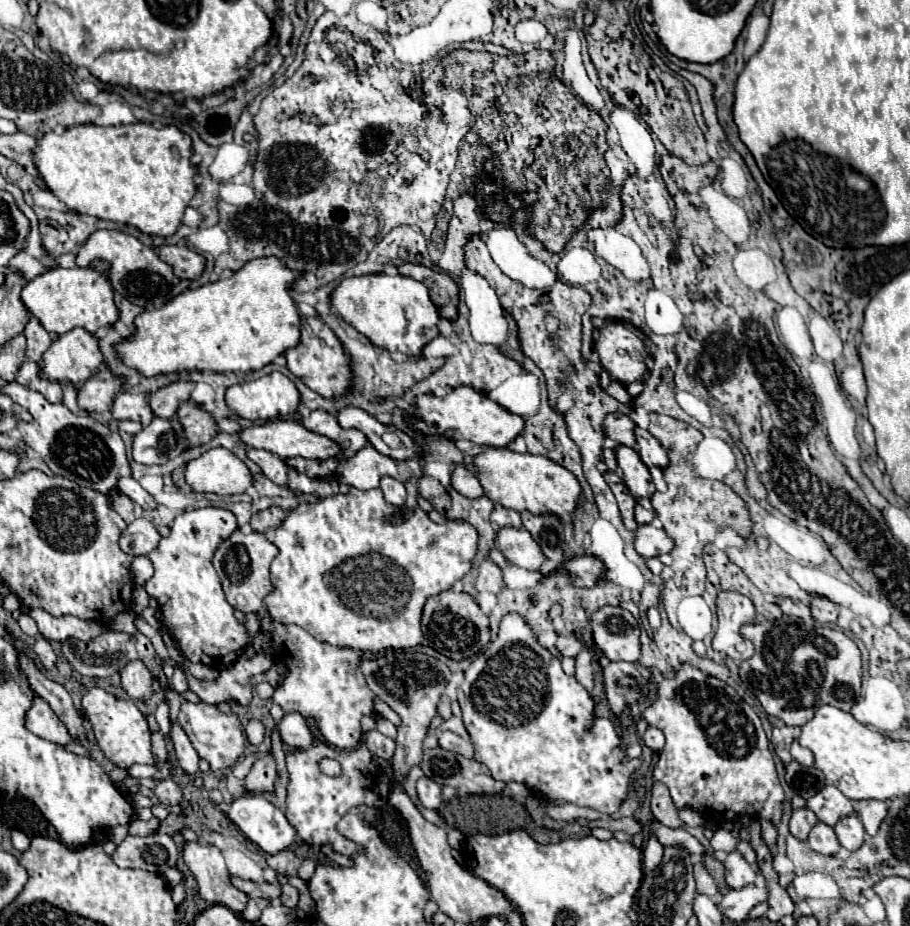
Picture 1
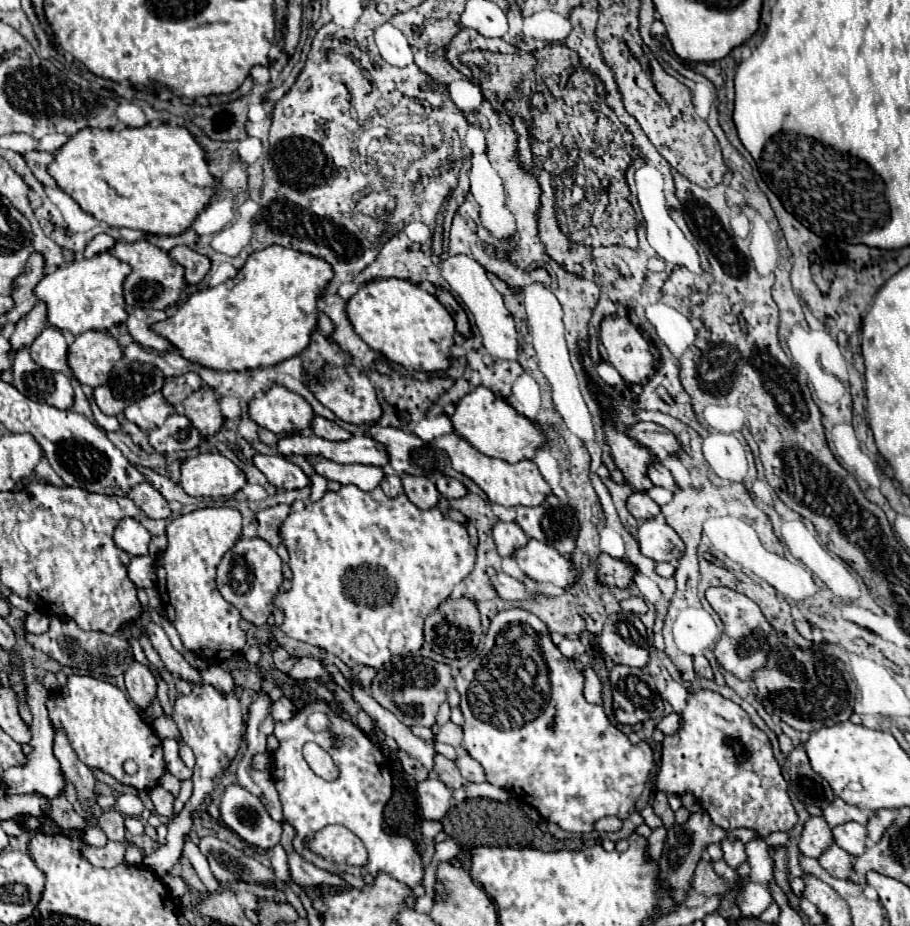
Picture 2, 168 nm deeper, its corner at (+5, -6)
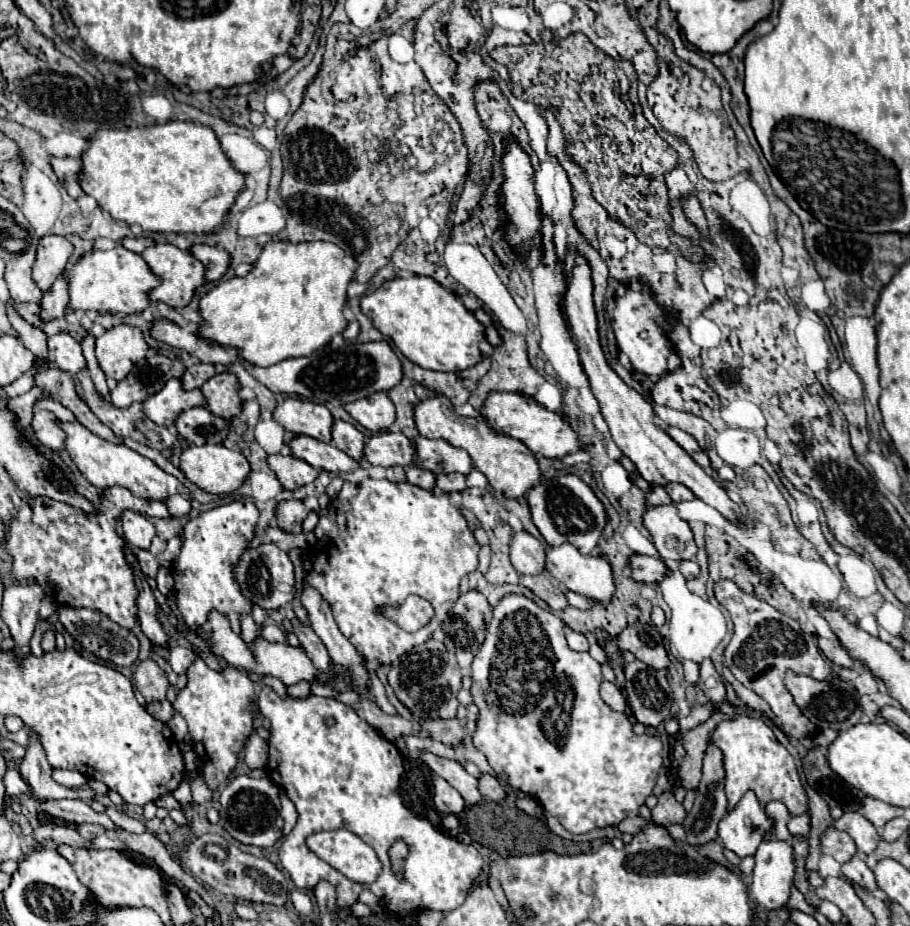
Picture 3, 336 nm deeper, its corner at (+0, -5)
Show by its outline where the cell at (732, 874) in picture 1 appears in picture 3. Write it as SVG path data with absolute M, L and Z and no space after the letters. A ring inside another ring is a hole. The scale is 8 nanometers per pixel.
M750 790L742 796L734 810L728 810L718 826L718 836L724 848L734 850L738 856L752 856L764 836L774 828L756 794Z

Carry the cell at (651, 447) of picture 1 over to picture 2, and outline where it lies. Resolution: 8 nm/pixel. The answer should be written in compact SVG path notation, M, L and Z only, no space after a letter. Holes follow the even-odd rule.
M655 461L653 465L649 465L647 475L649 475L649 479L653 481L653 485L665 487L665 489L669 489L669 491L675 491L675 489L677 489L677 485L675 485L675 481L673 481L671 471L669 471L665 465L657 463L657 461Z

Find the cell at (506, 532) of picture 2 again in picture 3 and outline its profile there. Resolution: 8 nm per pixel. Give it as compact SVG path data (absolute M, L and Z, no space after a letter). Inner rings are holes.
M526 530L512 536L510 558L520 574L540 574L546 566L546 550L542 542Z

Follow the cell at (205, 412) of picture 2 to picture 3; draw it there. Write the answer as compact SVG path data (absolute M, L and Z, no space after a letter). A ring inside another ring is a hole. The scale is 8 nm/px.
M218 372L202 386L202 392L206 396L206 406L216 416L222 416L226 420L232 420L242 412L242 398L238 390L240 390L238 378L230 372Z

